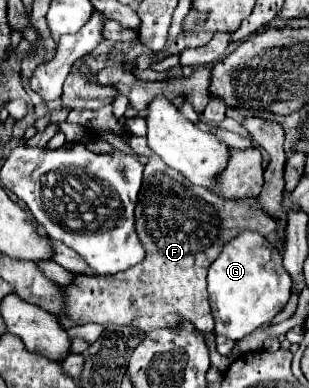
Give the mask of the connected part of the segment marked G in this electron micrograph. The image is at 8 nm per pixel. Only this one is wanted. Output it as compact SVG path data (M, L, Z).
M245 231L223 245L219 257L209 267L207 283L209 283L209 305L215 317L215 333L227 335L233 341L241 341L243 337L251 335L257 327L269 323L289 301L289 273L283 267L281 253L263 235L253 231Z

